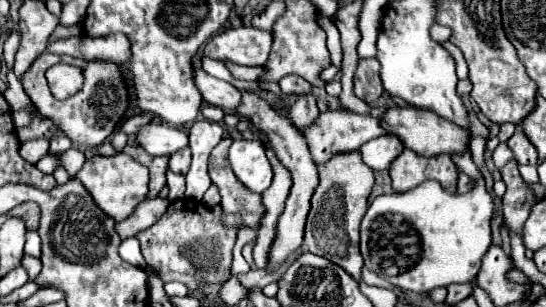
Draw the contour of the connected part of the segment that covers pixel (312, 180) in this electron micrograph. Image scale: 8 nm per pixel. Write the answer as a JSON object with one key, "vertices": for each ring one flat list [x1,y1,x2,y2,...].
{"vertices":[[243,92,241,110,237,110,237,112,239,112,239,116,249,118,257,128,265,130,265,134,269,134,269,140,273,142,275,156,289,170,291,180,293,180,289,198,285,202,285,210,283,210,281,218,279,218,279,224,277,224,277,242,273,242,273,250,269,252,269,266,267,268,277,268,303,242,303,230,305,230,305,220,307,220,309,208,311,208,311,196,313,196,313,192,315,192,315,188,319,184,317,166,311,160,309,148,305,146,305,136,299,132,299,128,293,126,293,122,289,118,285,118,277,110,273,110,267,100,257,96,255,92]]}

